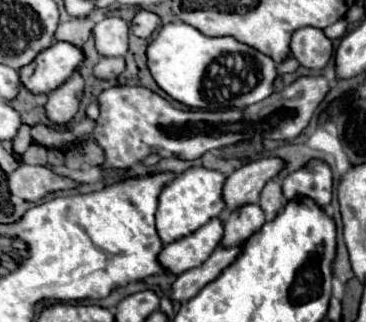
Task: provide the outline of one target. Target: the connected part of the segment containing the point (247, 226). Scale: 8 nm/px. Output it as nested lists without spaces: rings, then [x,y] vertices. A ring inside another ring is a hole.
[[[244,204],[230,212],[224,220],[224,242],[226,246],[236,246],[242,240],[248,240],[254,232],[258,232],[266,222],[264,210],[258,204]]]

